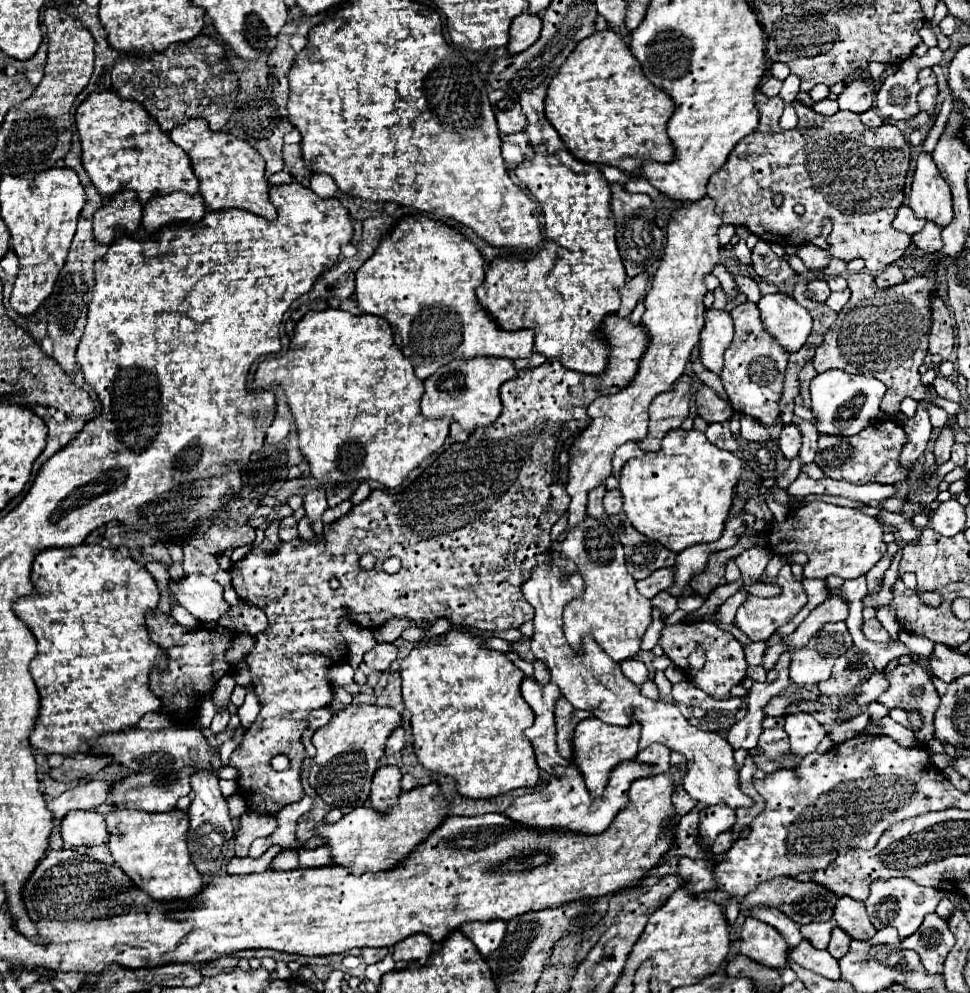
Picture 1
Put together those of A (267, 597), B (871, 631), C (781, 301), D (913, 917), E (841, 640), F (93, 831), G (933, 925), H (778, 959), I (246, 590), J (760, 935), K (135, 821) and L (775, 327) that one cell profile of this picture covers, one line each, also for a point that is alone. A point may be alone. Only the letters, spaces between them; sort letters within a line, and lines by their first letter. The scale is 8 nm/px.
A I
B
C L
D
E
F
G
H J
K

